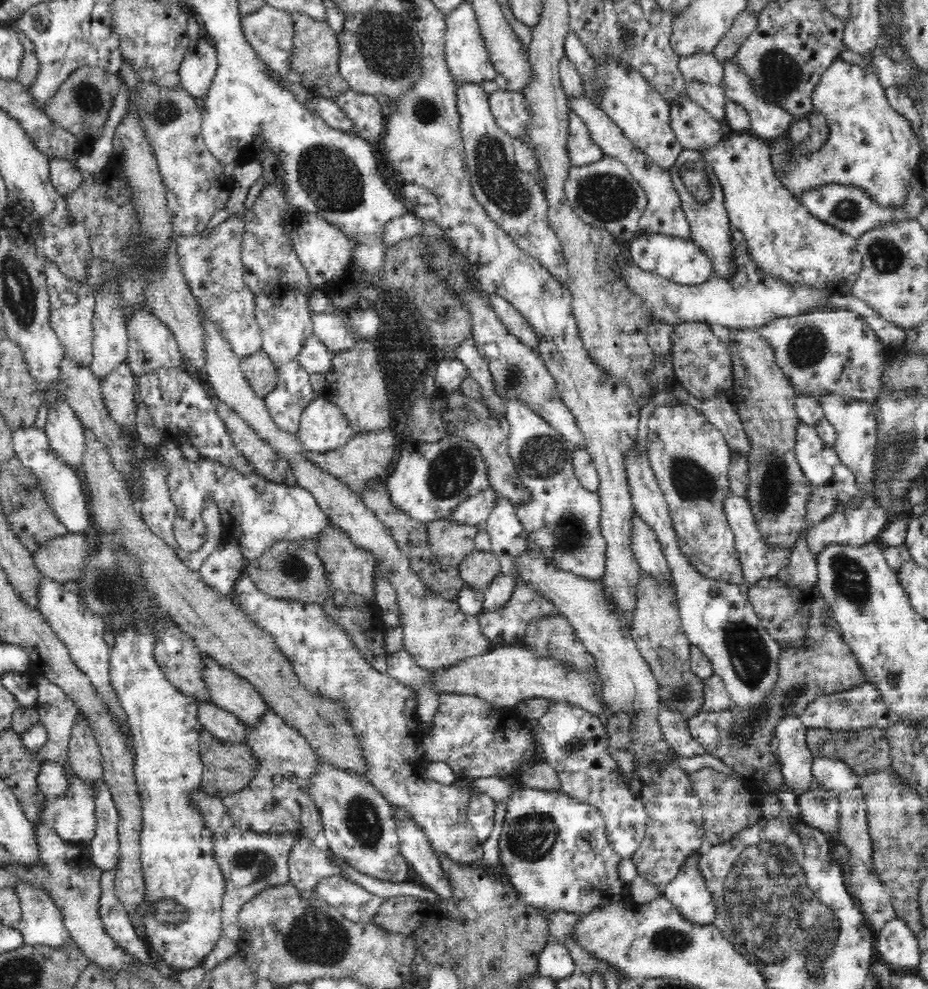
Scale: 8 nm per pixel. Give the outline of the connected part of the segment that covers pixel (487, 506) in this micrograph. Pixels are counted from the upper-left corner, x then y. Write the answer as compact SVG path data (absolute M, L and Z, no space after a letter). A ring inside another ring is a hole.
M487 488L478 492L476 496L468 498L466 502L462 502L454 512L450 512L450 516L446 519L456 524L480 525L490 518L499 495L492 488Z

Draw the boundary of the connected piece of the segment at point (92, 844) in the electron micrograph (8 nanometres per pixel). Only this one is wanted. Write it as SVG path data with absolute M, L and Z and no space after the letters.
M103 785L95 800L97 827L88 845L88 853L94 865L103 872L114 871L120 863L121 851L117 833L118 811L113 796Z

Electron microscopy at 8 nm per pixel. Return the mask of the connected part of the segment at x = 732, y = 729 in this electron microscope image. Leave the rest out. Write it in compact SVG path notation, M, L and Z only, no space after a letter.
M816 592L811 599L812 615L806 634L809 646L800 649L793 647L781 652L777 663L778 680L774 684L772 696L768 696L762 706L756 710L738 710L734 706L718 713L702 710L687 722L691 737L706 749L706 753L732 767L741 780L748 783L759 780L759 784L766 783L774 792L783 790L784 786L783 774L780 766L775 764L774 750L771 749L779 718L788 711L798 717L815 698L850 690L867 682L861 664L838 630L832 609L823 596Z

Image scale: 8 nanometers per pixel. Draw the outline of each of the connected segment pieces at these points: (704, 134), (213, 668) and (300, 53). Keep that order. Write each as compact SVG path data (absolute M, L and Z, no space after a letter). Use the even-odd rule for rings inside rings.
M690 97L673 98L670 124L678 142L686 150L706 150L730 134L729 128Z
M202 656L202 663L210 701L235 714L247 727L258 726L269 706L254 685L209 656Z
M290 12L295 34L293 37L291 70L300 74L301 84L310 89L314 95L332 99L340 93L349 92L349 84L342 78L339 71L340 45L337 35L324 20L315 20L306 13Z

